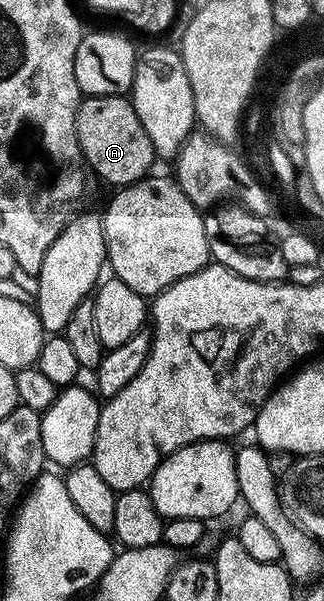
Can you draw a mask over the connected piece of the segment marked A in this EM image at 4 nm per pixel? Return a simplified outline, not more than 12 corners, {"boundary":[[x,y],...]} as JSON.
{"boundary":[[84,96],[86,168],[114,187],[143,180],[153,143],[130,96]]}

